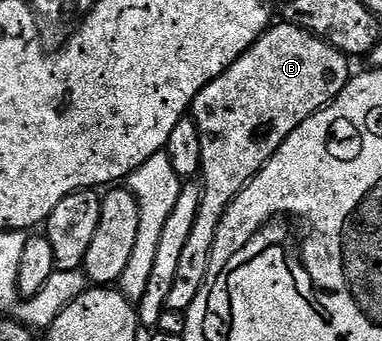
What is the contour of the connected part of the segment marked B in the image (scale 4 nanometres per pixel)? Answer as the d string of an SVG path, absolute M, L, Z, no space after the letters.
M283 20L272 25L254 42L246 52L229 67L224 74L217 76L198 94L192 102L189 117L197 124L201 132L201 208L197 208L197 220L183 254L179 258L173 288L169 292L167 309L186 312L197 300L205 276L209 276L209 260L213 244L217 240L217 228L227 211L227 205L249 185L259 169L281 148L281 144L297 127L309 120L319 110L325 109L333 99L347 86L353 77L353 69L348 55L333 48L324 38L311 34L299 26L293 26Z

